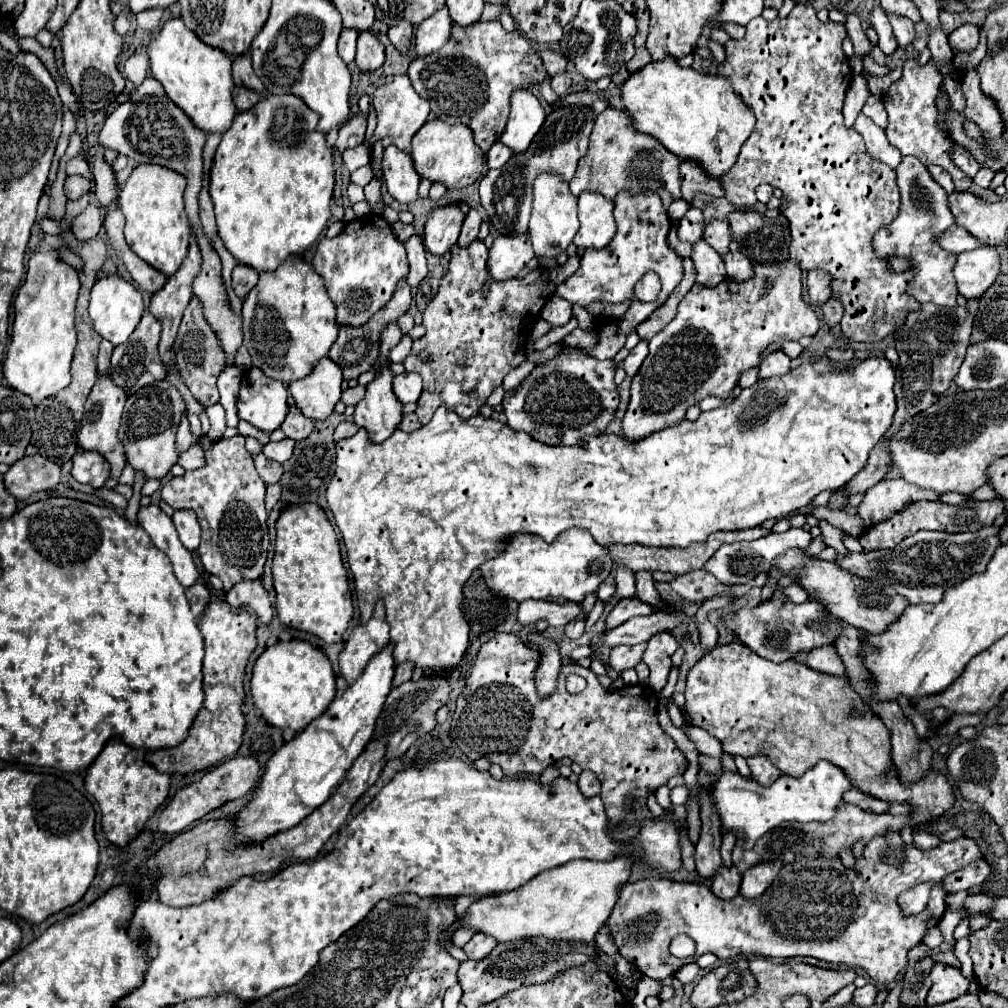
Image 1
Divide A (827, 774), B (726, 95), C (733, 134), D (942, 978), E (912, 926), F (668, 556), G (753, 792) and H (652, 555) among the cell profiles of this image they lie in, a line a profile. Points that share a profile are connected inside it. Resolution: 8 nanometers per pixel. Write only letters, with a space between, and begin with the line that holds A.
A G
B C
D
E
F H

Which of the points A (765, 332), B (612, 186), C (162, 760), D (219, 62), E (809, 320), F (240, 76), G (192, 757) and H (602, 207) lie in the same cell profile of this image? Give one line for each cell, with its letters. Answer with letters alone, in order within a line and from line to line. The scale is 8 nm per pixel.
A E
B
C G
D
F
H

